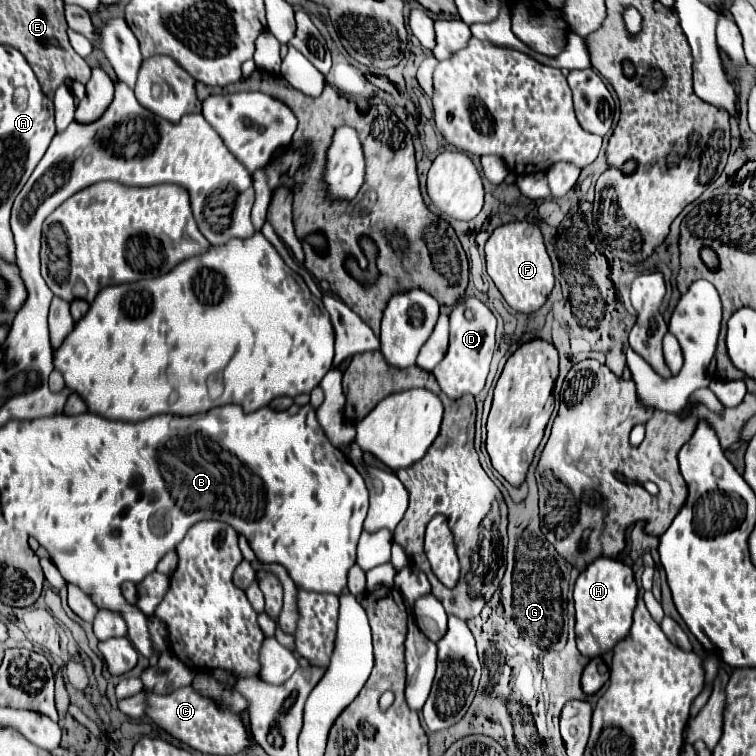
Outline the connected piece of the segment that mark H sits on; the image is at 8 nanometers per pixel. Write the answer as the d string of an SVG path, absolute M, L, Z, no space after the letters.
M595 559L575 581L575 633L577 633L577 649L581 655L593 659L599 657L615 647L629 629L631 629L631 615L635 609L637 599L637 585L633 579L631 567L615 559Z

